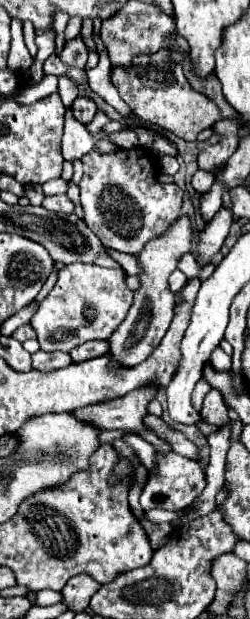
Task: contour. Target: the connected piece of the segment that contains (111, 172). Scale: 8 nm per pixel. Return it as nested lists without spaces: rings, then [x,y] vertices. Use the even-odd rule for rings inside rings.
[[[144,149],[114,151],[100,155],[92,151],[82,159],[84,177],[80,183],[80,197],[84,207],[84,223],[98,235],[104,247],[138,255],[142,247],[160,237],[180,215],[182,189],[174,183],[158,183],[156,157]]]

